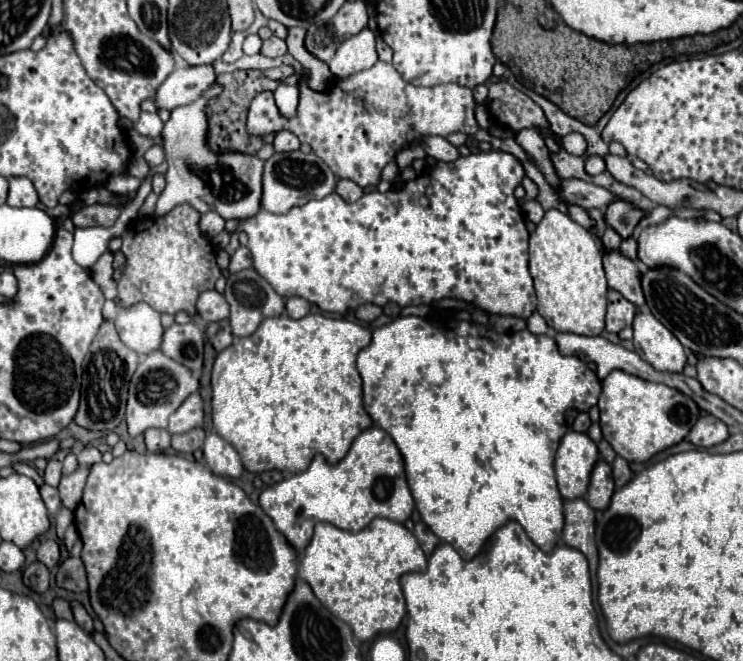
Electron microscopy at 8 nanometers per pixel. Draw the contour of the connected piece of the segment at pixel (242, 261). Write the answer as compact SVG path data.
M240 246L240 248L234 252L234 256L230 258L228 270L234 274L234 272L240 272L240 270L250 268L250 266L252 266L252 256L250 256L250 252L248 252L246 246Z

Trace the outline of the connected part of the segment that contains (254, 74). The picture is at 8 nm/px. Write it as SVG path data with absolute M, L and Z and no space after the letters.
M236 70L230 74L218 74L218 80L224 86L224 92L216 98L210 98L206 104L206 116L208 116L208 134L218 136L218 150L220 152L244 152L244 154L256 154L264 142L260 138L254 138L246 132L246 112L252 102L252 98L258 92L274 90L278 82L268 80L260 70Z

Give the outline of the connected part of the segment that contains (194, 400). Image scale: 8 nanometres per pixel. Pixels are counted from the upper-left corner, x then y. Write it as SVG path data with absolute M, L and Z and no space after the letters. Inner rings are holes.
M198 392L186 398L186 402L170 416L168 432L170 434L184 434L190 432L192 428L202 426L204 422L204 408L202 408L202 398Z

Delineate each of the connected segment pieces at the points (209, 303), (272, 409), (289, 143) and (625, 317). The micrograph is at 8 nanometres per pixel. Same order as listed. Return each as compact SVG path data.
M216 290L202 292L198 298L198 314L202 316L204 322L220 322L230 316L230 306L222 294Z
M282 314L278 318L266 318L252 336L240 338L238 342L234 342L232 346L228 346L226 350L222 350L216 356L214 370L212 370L212 420L214 420L216 432L240 452L242 464L248 472L266 472L266 470L280 470L280 472L288 472L288 474L304 472L304 468L308 468L308 464L312 462L314 454L322 454L328 464L338 464L346 456L346 452L350 450L350 444L354 442L354 438L372 426L372 418L364 410L362 378L356 370L356 356L368 344L370 344L370 332L350 320L328 318L322 314L308 314L300 320L292 320L286 314Z
M278 132L274 138L274 152L294 152L300 148L300 140L292 132Z
M608 290L608 314L606 314L606 330L620 332L630 326L636 316L636 306L622 298L616 290Z

